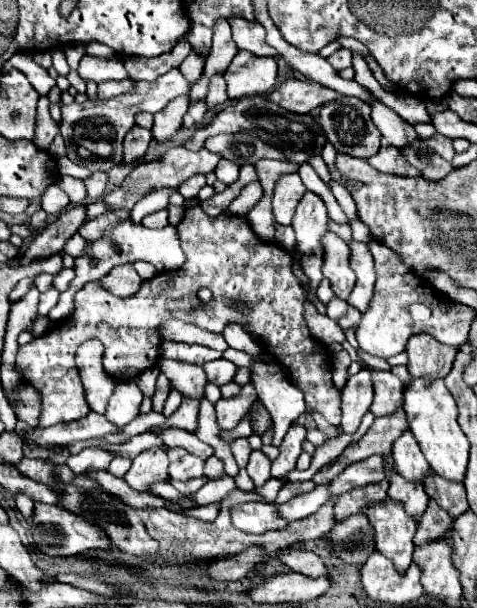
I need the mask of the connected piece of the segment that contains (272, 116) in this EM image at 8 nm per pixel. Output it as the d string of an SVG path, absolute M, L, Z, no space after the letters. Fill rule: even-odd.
M244 97L244 99L238 99L238 101L228 103L214 117L214 121L210 125L206 125L206 127L202 127L202 129L196 131L194 137L184 143L184 147L188 147L190 151L198 151L198 149L202 149L204 141L210 135L236 133L236 131L250 131L250 133L254 133L256 137L260 137L268 145L280 149L286 155L288 161L294 161L298 165L302 165L304 161L308 161L308 157L312 157L312 155L320 155L322 145L326 141L322 129L314 123L312 115L296 115L296 113L290 113L290 111L280 109L278 105L270 103L264 97Z

